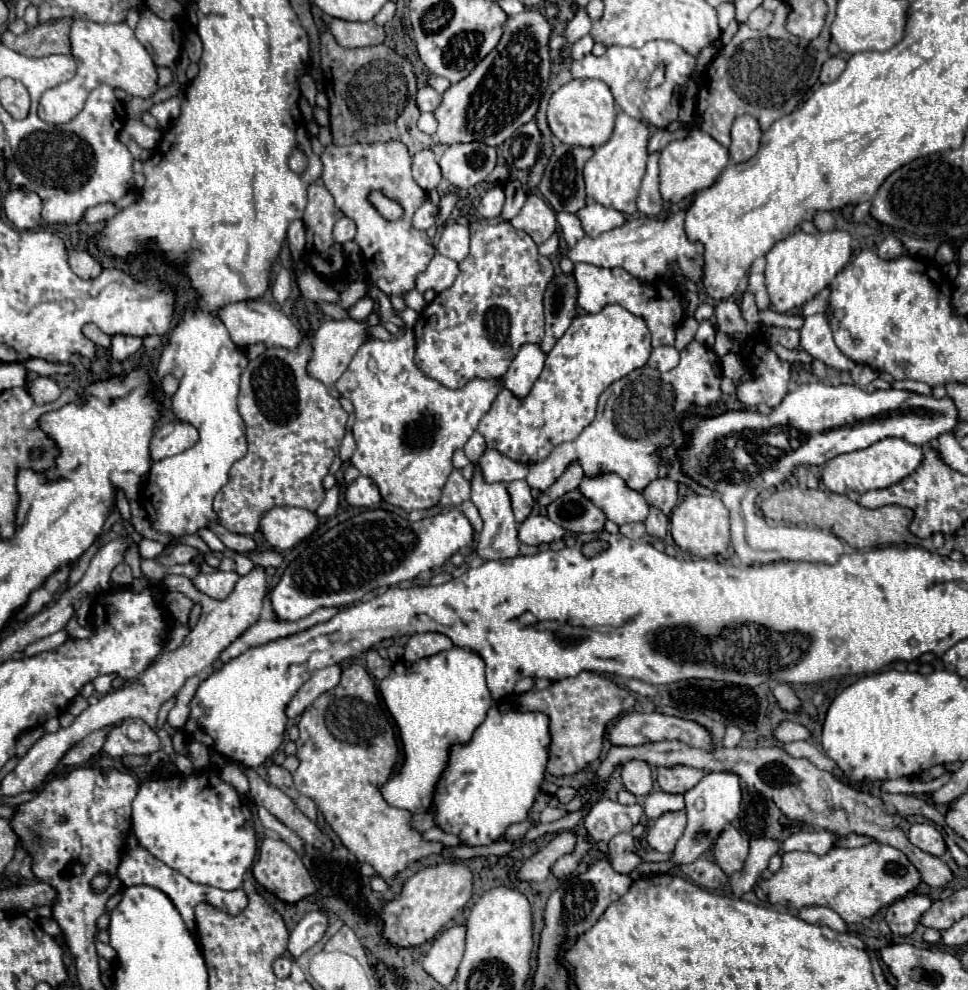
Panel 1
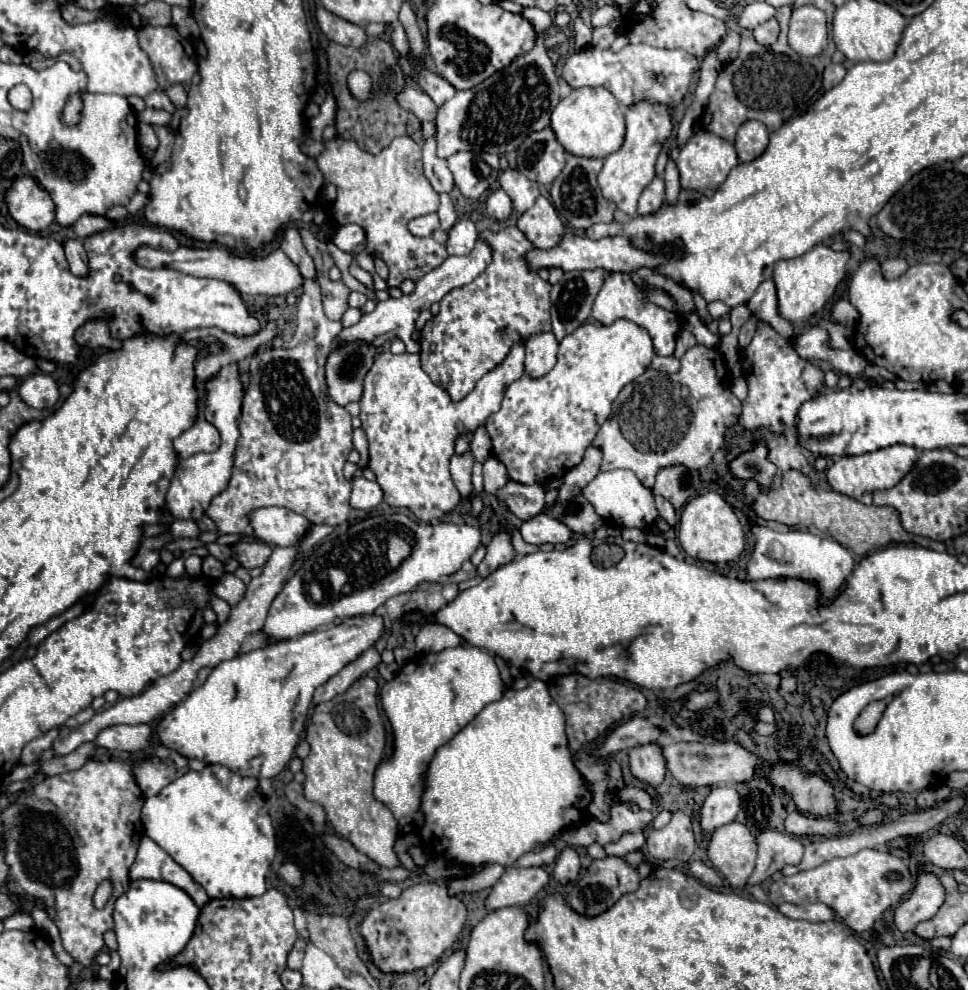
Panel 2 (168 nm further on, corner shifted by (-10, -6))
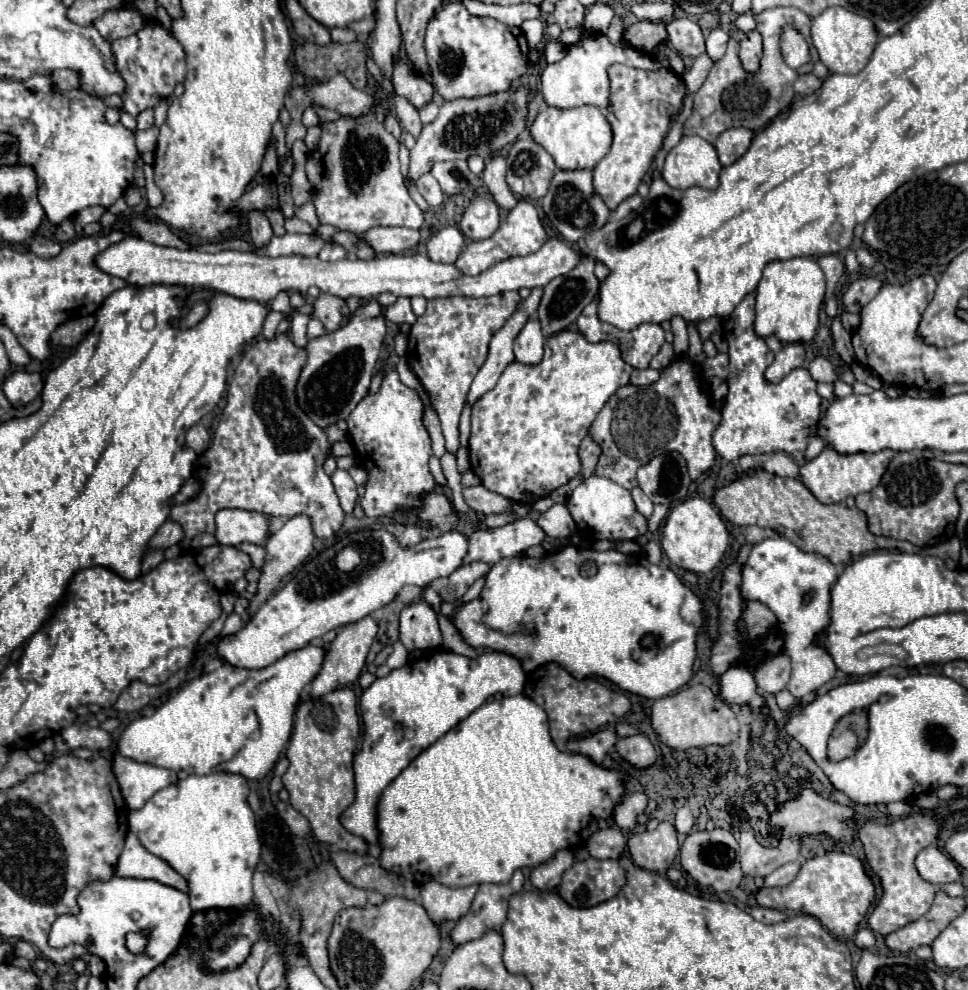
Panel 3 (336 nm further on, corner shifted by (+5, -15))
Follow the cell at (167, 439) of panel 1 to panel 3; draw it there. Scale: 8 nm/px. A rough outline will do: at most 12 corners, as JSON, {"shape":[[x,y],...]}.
{"shape":[[202,424],[186,432],[186,446],[196,454],[208,450],[210,434]]}

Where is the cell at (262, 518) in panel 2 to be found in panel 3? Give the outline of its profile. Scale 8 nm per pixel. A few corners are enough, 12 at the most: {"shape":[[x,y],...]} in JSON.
{"shape":[[220,510],[216,540],[264,546],[268,516],[248,510]]}

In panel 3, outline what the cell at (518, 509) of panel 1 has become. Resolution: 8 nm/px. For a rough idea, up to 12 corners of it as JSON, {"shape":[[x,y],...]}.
{"shape":[[464,488],[468,506],[480,514],[512,512],[518,504],[486,490]]}

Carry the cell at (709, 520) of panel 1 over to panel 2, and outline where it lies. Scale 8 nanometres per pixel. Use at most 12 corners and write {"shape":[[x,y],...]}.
{"shape":[[715,491],[685,505],[677,539],[689,557],[736,561],[745,533]]}

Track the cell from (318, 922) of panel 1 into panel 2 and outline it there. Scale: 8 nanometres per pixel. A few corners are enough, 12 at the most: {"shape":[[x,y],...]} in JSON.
{"shape":[[299,937],[287,957],[287,969],[303,965],[305,941]]}

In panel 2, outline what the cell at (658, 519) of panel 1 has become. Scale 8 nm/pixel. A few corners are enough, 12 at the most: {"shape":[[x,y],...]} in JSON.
{"shape":[[655,495],[659,515],[671,527],[677,523],[673,505],[661,495]]}

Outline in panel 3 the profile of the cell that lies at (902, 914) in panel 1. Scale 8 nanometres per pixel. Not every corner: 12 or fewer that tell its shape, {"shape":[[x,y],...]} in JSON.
{"shape":[[924,814],[858,830],[884,894],[868,918],[888,936],[930,910],[938,888],[914,858],[934,844]]}

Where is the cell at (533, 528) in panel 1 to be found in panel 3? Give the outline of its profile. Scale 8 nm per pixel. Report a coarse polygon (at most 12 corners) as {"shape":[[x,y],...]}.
{"shape":[[530,518],[476,530],[464,564],[522,556],[544,540]]}

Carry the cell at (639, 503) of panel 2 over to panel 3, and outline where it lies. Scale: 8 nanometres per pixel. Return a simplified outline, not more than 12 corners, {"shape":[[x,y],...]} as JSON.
{"shape":[[590,476],[566,506],[594,540],[636,540],[646,518],[630,492]]}

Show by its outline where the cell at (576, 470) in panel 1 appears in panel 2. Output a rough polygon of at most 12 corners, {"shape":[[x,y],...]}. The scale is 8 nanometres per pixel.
{"shape":[[587,447],[585,459],[565,473],[559,501],[577,495],[599,473],[603,453]]}

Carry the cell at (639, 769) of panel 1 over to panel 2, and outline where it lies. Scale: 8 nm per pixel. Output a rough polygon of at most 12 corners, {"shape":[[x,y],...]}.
{"shape":[[659,743],[629,751],[631,773],[653,787],[665,777]]}

